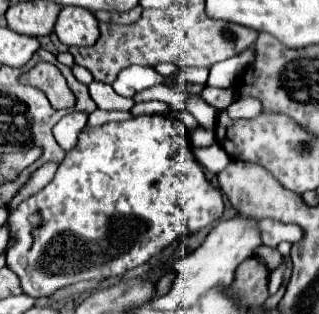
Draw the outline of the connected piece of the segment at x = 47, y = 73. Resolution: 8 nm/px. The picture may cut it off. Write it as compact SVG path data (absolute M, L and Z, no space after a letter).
M39 62L35 68L21 75L20 82L31 84L35 88L41 88L53 108L71 108L75 106L75 94L69 90L67 80L59 72L55 64L49 62Z

